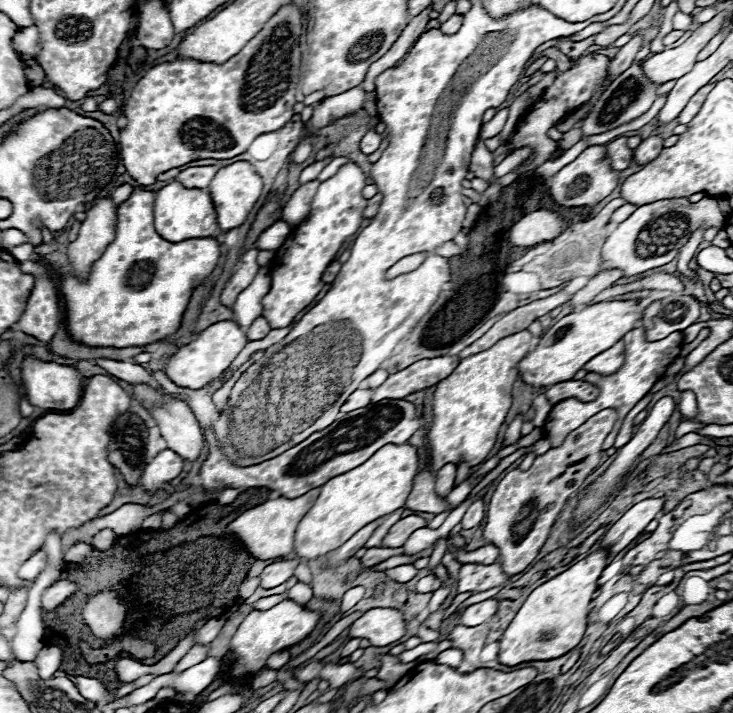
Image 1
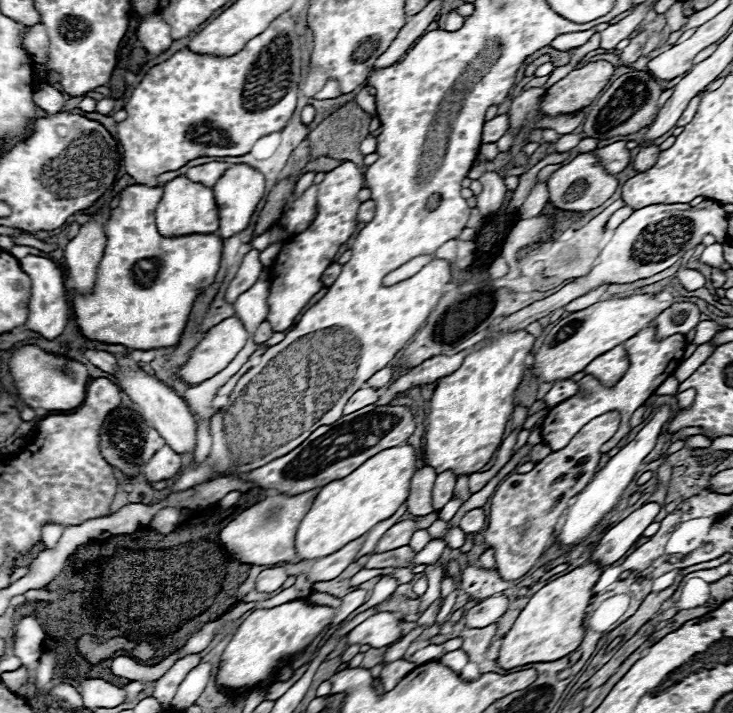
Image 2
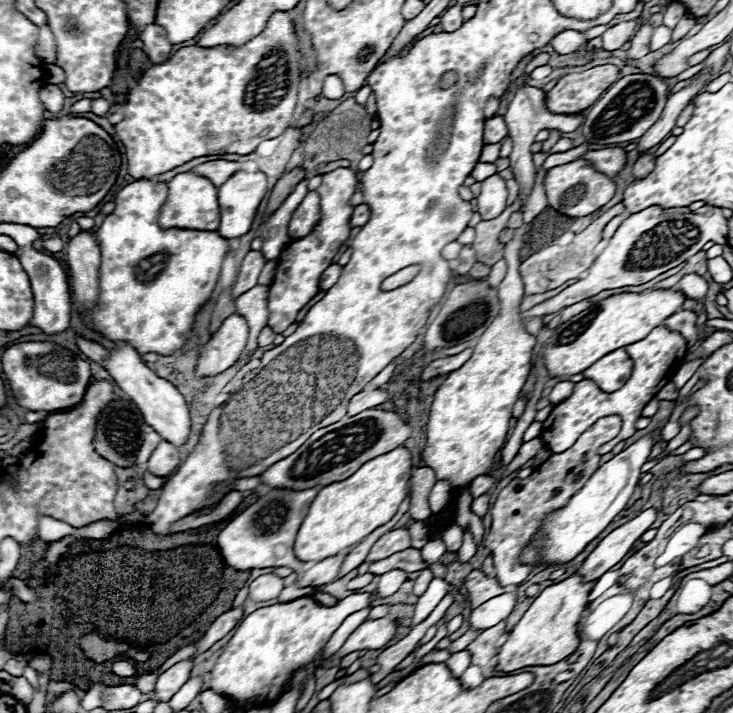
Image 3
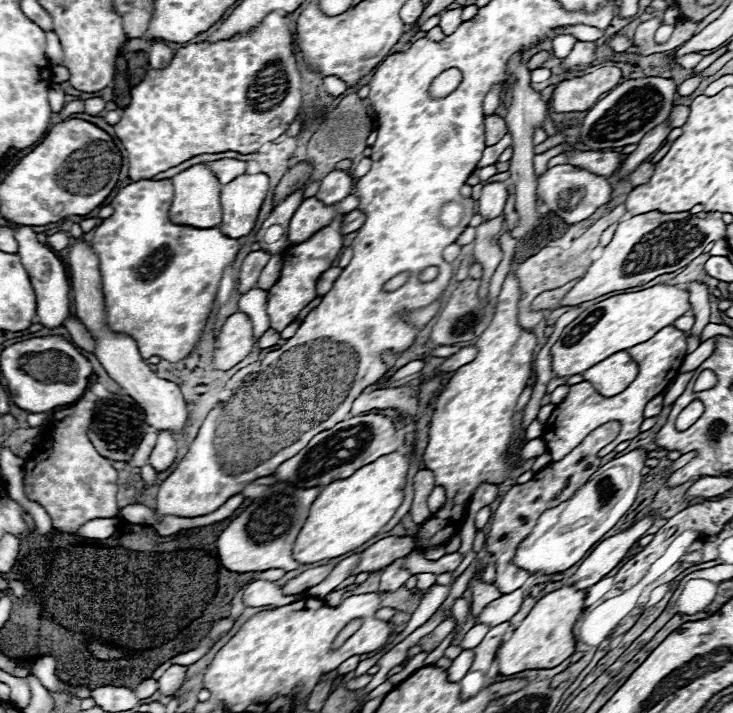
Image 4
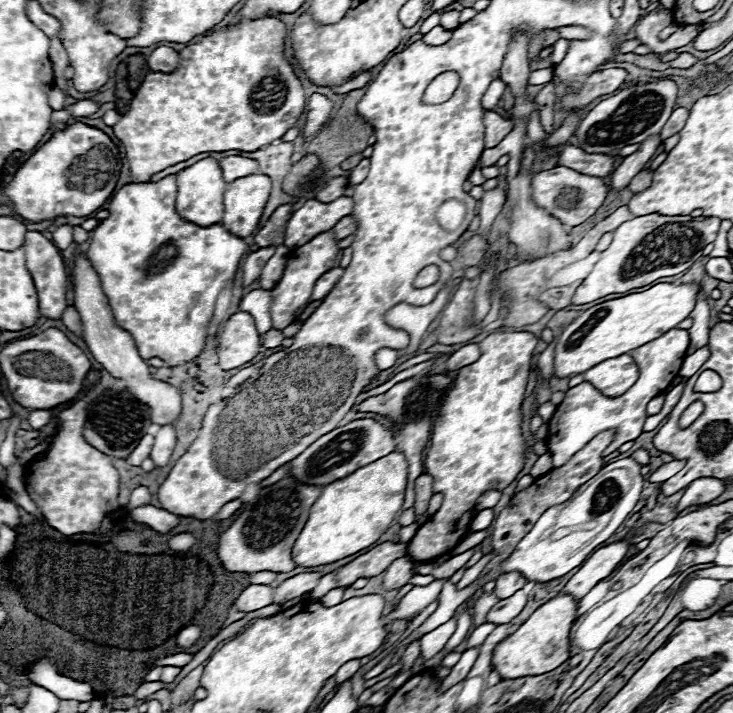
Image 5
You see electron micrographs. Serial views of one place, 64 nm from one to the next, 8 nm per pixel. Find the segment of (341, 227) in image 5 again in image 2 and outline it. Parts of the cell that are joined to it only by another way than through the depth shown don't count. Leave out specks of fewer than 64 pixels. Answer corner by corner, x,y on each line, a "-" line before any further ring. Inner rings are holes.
374,200
362,202
362,204
360,204
360,208
358,208
358,216
356,216
356,220
366,224
368,220
372,220
372,216
374,216

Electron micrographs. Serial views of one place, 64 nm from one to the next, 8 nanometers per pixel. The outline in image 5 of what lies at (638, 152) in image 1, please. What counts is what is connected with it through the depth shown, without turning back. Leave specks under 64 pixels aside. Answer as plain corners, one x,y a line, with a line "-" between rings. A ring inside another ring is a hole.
642,170
640,174
636,174
634,178
632,178
632,182
630,182
630,190
634,192
634,194
638,194
638,192
644,192
648,186
650,186
650,182
652,182
652,172
650,170

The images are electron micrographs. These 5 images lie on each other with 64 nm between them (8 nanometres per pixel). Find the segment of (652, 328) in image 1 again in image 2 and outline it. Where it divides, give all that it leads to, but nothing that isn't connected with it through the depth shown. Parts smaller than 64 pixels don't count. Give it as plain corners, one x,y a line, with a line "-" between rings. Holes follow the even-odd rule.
676,302
672,308
662,312
656,320
654,326
658,328
658,336
672,336
672,334
688,334
694,330
700,322
700,310
694,304
688,302

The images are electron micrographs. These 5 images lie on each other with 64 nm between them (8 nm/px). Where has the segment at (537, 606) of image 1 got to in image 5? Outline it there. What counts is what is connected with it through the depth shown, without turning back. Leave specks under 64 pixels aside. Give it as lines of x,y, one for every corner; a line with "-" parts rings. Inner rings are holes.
556,596
542,604
514,634
502,640
492,652
492,668
504,678
524,678
546,674
568,660
568,634
578,602
572,596

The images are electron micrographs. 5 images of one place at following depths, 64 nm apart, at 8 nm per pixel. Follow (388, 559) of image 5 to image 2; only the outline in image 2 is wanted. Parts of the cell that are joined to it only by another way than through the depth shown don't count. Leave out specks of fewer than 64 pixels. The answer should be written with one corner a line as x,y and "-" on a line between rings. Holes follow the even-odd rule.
432,512
432,514
422,516
422,518
418,518
418,520
404,520
404,522
394,524
394,526
378,540
378,544
376,544
376,548
374,548
372,554
390,552
390,550
408,546
408,540
412,538
412,532
414,532
416,528
428,528
436,518
438,518
438,512

